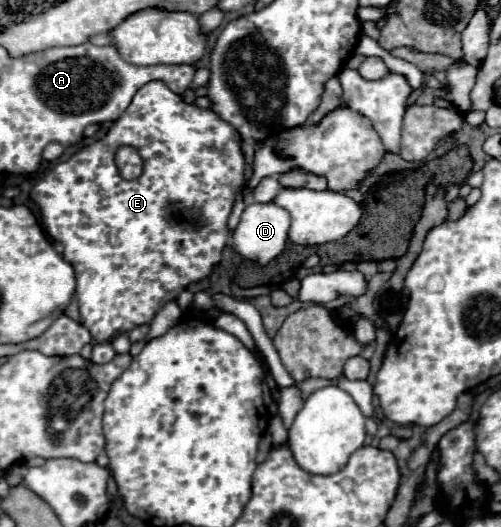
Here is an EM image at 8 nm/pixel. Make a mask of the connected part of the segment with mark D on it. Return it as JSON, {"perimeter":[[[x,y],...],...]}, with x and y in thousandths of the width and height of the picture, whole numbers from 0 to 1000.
{"perimeter":[[[505,383],[485,398],[481,421],[465,440],[465,471],[493,493],[537,501],[549,486],[557,486],[569,474],[569,463],[577,452],[577,429],[581,429],[581,410],[569,395],[553,391],[549,383],[537,383],[537,387]]]}

